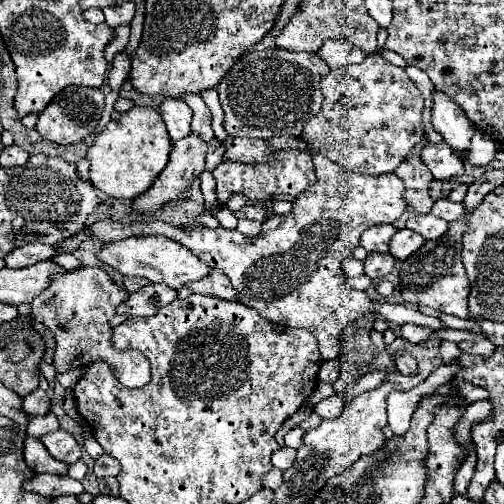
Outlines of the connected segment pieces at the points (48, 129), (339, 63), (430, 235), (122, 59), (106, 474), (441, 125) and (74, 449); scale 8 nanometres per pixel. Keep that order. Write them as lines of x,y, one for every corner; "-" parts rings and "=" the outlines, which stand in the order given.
66,88
54,96
54,100
40,112
36,130
52,142
74,144
86,140
98,126
100,114
104,108
104,94
100,88
=
342,38
326,40
316,54
330,68
342,68
342,66
350,66
350,64
360,64
366,58
366,52
362,52
358,46
350,44
348,40
342,40
=
418,214
406,222
406,228
422,234
426,240
436,240
448,230
448,222
432,214
=
126,52
116,54
112,70
108,74
108,86
110,86
112,92
116,92
116,94
120,92
120,86
128,78
128,72
130,72
130,58
128,58
128,54
=
102,454
96,462
94,462
94,474
96,478
110,478
110,476
118,476
120,472
120,464
108,456
108,454
=
432,92
432,124
434,130
444,136
444,140
458,152
470,146
470,138
476,132
472,122
464,116
464,110
444,92
=
56,430
52,434
44,434
40,442
46,446
46,450
56,458
66,464
76,462
82,456
82,446
74,440
74,436
66,430

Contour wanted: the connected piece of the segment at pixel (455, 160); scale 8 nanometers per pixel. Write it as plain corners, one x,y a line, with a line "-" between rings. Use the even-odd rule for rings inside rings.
428,142
428,146
424,146
420,156
436,180
450,180
464,174
462,160
444,142
442,144

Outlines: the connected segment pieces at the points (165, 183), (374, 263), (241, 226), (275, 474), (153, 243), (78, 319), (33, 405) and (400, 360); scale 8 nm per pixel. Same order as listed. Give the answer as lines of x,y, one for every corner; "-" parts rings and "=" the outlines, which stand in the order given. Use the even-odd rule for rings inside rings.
190,132
186,138
174,142
170,152
170,162
154,180
154,184
134,200
134,208
140,212
162,208
182,194
182,190
204,170
206,160
206,142
=
370,252
364,260
364,272
372,280
390,274
394,270
394,266
396,266
396,260
392,258
390,252
=
240,218
238,220
238,230
242,234
250,236
250,238
254,238
256,234
260,234
260,226
262,226
262,222
258,222
258,220
248,220
248,218
=
274,468
274,470
270,470
270,472
262,478
262,484
264,484
266,488
276,490
276,488
282,484
282,474
284,474
284,472
280,472
278,468
=
132,236
118,242
106,242
96,254
100,262
124,276
142,276
150,282
162,282
174,290
186,286
192,280
200,280
210,272
210,268
200,262
186,246
164,236
=
82,266
64,274
52,274
50,286
30,302
30,320
50,330
56,340
56,350
52,356
52,366
56,372
68,372
80,366
88,366
96,360
106,360
116,370
116,378
124,386
138,388
148,384
150,366
144,354
136,350
118,352
110,344
112,328
108,322
112,320
116,306
124,302
124,298
126,290
118,288
102,268
=
36,388
32,394
28,394
24,398
24,410
28,414
34,414
34,416
36,414
46,414
48,408
50,408
50,396
40,388
=
398,351
398,354
396,354
396,368
404,376
414,376
418,372
416,359
412,358
412,354
407,351

